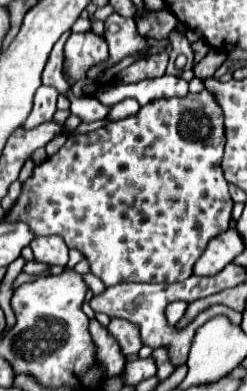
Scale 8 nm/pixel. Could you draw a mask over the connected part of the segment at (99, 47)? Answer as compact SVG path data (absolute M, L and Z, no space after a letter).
M92 30L84 34L72 32L64 46L64 70L76 80L84 80L88 68L104 62L104 58L108 58L108 46Z

